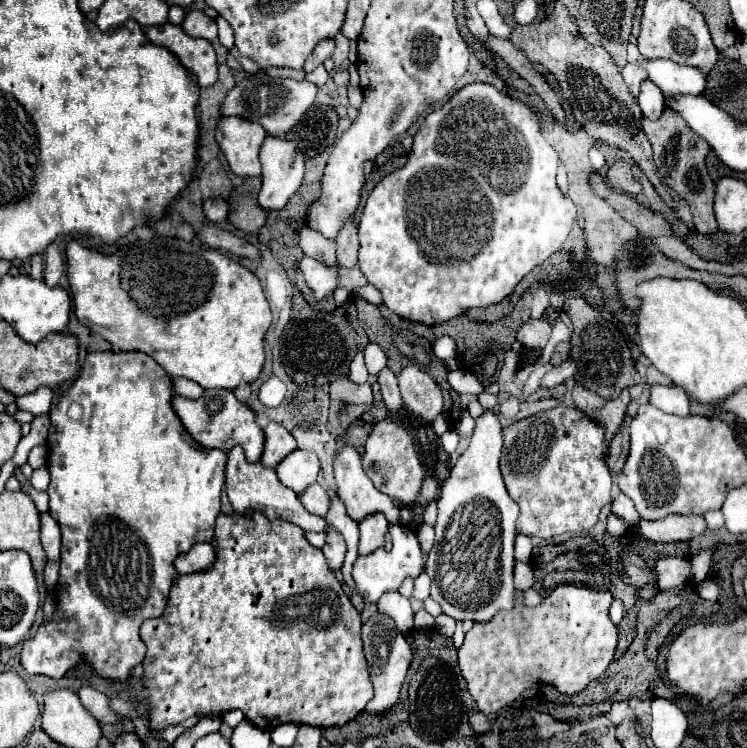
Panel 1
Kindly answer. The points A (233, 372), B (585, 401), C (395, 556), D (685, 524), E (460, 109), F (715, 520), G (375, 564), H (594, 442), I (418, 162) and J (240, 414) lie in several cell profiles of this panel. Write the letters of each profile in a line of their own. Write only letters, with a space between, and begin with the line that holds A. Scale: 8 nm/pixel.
A
B
C G
D
E I
F
H
J

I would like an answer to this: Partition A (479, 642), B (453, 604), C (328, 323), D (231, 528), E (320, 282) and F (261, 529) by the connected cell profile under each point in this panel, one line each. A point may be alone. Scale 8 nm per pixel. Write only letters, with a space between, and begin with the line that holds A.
A
B
C
D F
E

